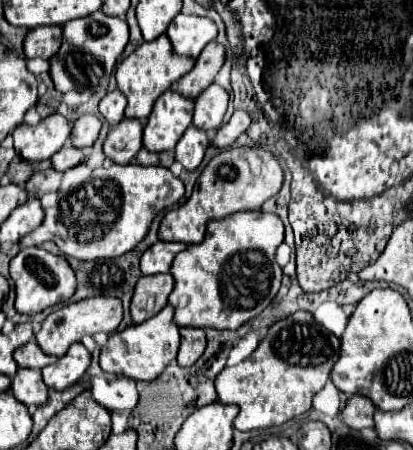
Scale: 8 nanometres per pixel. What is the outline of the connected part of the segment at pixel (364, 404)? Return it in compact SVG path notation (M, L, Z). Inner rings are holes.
M351 396L347 406L343 408L341 412L341 418L343 422L353 428L353 430L363 430L363 428L373 428L375 422L373 422L373 414L375 414L375 406L373 402L369 402L369 398L365 396Z

